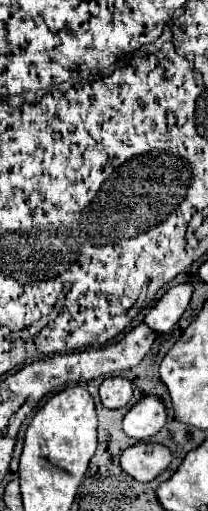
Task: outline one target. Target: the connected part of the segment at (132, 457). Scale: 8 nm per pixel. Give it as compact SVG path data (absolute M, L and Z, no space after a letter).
M137 443L121 453L121 469L135 481L147 483L159 477L171 463L171 451L161 443Z

